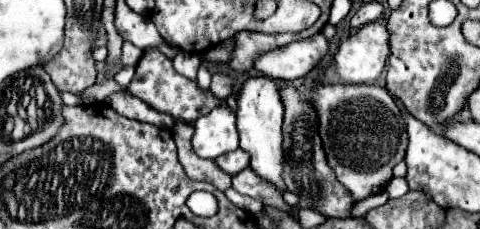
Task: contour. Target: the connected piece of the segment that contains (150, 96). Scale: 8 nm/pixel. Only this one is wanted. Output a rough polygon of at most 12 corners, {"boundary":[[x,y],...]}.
{"boundary":[[159,50],[143,52],[127,88],[151,108],[195,122],[223,106]]}

